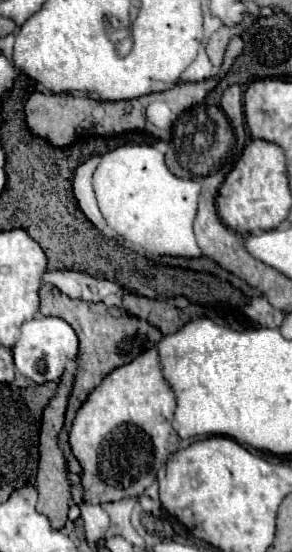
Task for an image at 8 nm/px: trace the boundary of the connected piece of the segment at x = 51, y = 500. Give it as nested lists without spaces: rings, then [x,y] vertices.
[[[65,370],[65,374],[59,380],[57,392],[55,396],[49,400],[49,404],[43,410],[43,420],[41,420],[41,432],[39,432],[39,470],[37,470],[37,490],[39,490],[39,500],[37,500],[37,510],[41,514],[45,514],[51,522],[53,528],[63,528],[67,522],[67,510],[69,510],[69,482],[67,482],[67,464],[65,458],[61,454],[61,450],[57,448],[57,434],[63,426],[65,420],[65,408],[67,408],[67,398],[71,394],[71,386],[73,386],[73,372]]]

